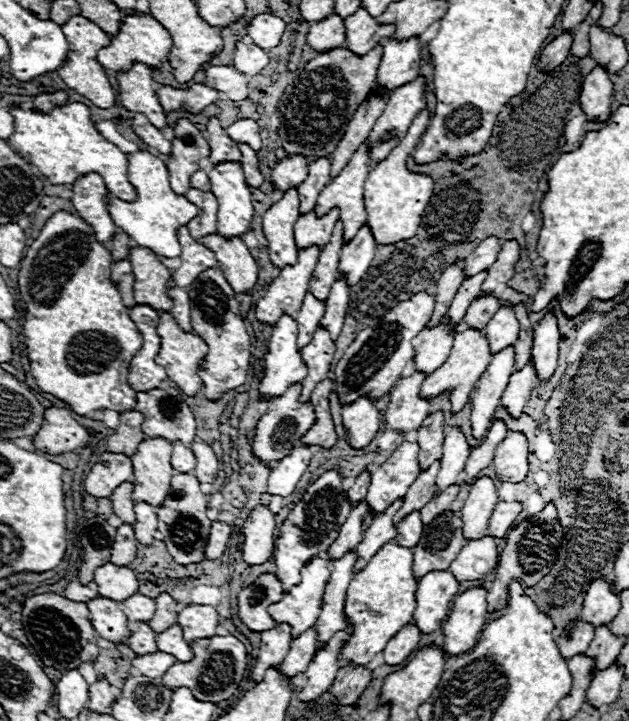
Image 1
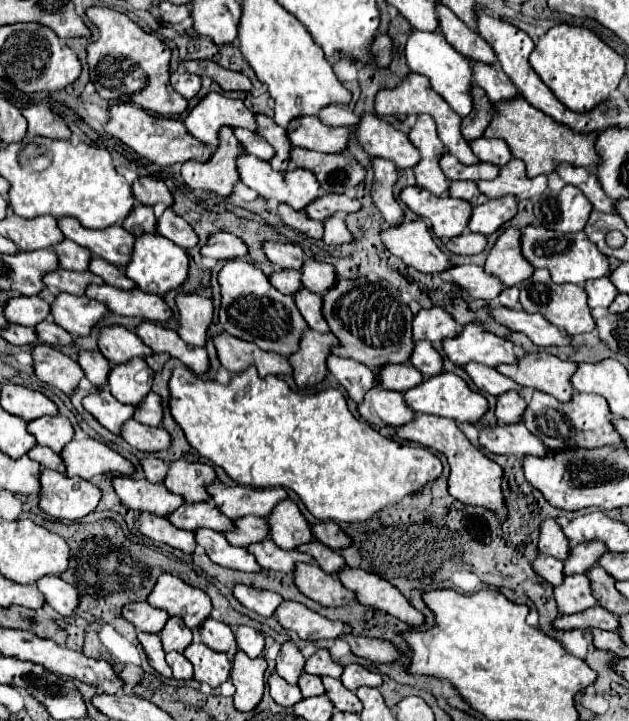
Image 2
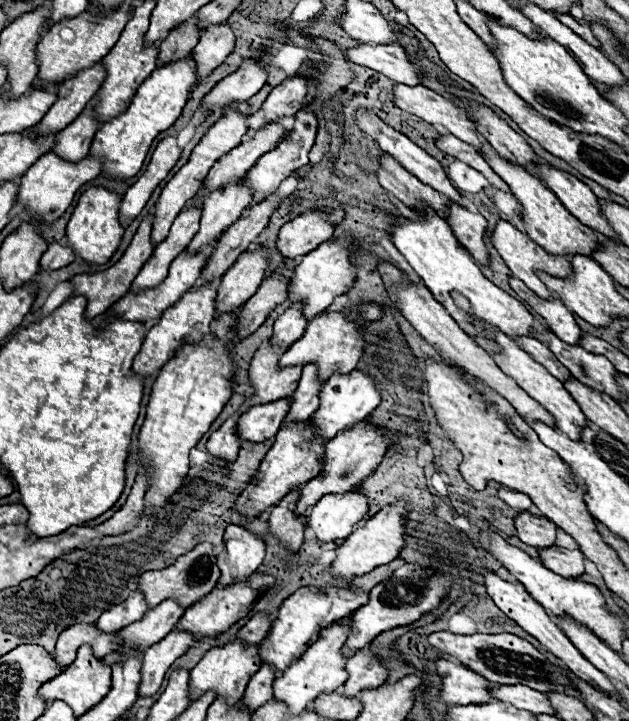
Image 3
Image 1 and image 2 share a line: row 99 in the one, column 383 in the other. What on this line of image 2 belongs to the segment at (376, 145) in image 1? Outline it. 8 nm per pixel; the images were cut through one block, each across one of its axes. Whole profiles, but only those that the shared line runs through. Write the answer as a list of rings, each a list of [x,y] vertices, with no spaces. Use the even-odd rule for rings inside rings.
[[[376,386],[370,390],[364,398],[364,402],[358,406],[358,412],[364,420],[368,420],[374,426],[404,426],[414,420],[414,410],[406,406],[406,400],[400,392],[384,390]]]

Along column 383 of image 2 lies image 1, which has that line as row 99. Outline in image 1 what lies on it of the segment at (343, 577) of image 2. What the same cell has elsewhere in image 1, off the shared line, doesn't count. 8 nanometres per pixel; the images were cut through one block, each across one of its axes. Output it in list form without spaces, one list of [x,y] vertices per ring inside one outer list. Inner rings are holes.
[[[596,66],[582,84],[580,108],[588,120],[606,122],[610,118],[610,98],[612,98],[610,74],[606,74],[604,68]]]

